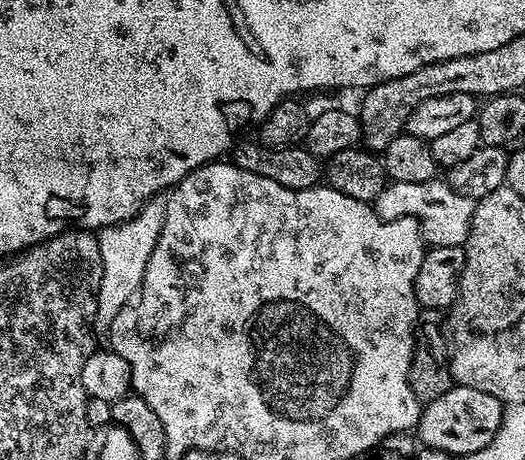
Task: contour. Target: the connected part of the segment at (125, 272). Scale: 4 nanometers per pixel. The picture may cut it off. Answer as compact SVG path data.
M164 197L151 198L131 220L122 222L120 226L107 226L97 234L99 256L103 256L103 276L99 284L95 323L98 331L108 331L111 320L115 320L123 307L136 299L147 272L147 260L151 260L151 252L155 252L159 232L163 232L165 204Z

